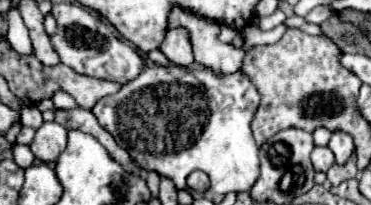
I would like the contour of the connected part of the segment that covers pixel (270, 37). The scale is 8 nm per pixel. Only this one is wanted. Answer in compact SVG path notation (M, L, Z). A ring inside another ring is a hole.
M248 25L240 33L244 37L244 45L246 47L254 47L254 45L270 45L270 43L276 43L284 35L284 29L286 29L284 25L278 25L272 31L262 31L258 27Z

